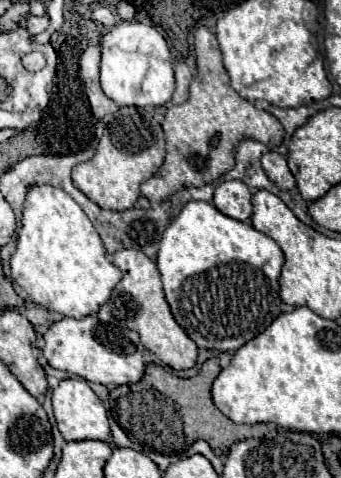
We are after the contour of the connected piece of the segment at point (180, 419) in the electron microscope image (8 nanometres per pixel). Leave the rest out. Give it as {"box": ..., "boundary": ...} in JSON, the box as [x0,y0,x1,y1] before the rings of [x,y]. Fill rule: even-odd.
{"box":[117,358,267,458],"boundary":[[[209,358],[201,366],[199,374],[189,380],[173,376],[163,366],[147,364],[141,382],[131,384],[127,388],[123,386],[119,388],[119,390],[127,390],[125,394],[119,396],[119,410],[121,410],[117,418],[119,426],[139,444],[159,454],[183,454],[191,446],[191,442],[201,438],[213,448],[217,456],[225,458],[235,442],[247,438],[263,438],[267,432],[265,424],[255,424],[255,426],[235,424],[213,404],[211,384],[219,376],[219,372],[221,372],[219,358]]]}

